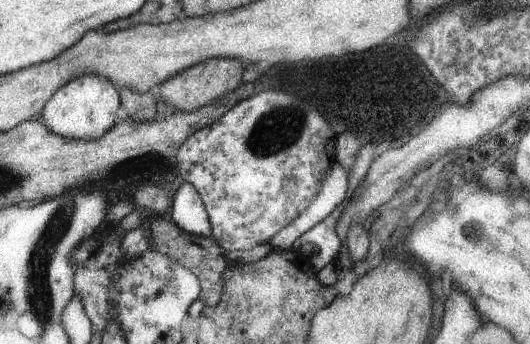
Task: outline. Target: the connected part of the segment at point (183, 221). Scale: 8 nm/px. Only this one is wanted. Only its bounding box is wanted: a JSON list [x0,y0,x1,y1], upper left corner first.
[171,183,210,237]

